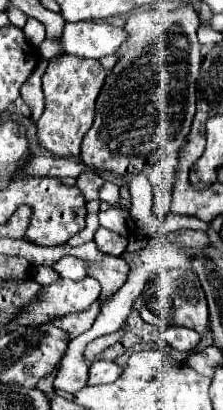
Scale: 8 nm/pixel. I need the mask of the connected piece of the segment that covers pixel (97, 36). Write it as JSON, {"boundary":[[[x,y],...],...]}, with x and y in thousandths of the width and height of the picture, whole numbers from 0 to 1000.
{"boundary":[[[426,51],[300,54],[265,100],[202,95],[170,122],[184,139],[215,146],[260,132],[439,146],[525,129],[561,100],[570,76],[525,61]]]}

